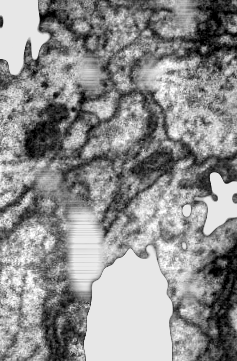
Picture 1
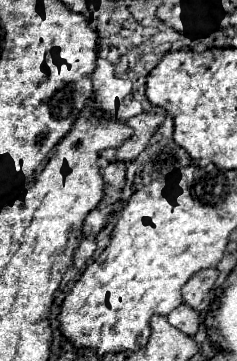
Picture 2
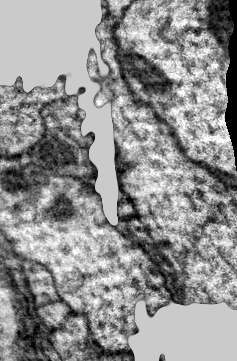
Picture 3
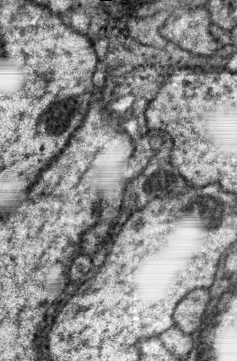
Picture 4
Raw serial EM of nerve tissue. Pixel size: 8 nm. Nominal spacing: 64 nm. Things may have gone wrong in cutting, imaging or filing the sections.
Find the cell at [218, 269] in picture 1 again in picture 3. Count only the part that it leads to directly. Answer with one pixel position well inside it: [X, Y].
[37, 280]

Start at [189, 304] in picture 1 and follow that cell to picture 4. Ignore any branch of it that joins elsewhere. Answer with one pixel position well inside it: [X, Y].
[180, 344]

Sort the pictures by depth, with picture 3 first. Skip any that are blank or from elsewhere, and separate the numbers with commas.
3, 4, 2, 1

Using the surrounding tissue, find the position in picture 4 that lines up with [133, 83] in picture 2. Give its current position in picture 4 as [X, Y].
[131, 102]

